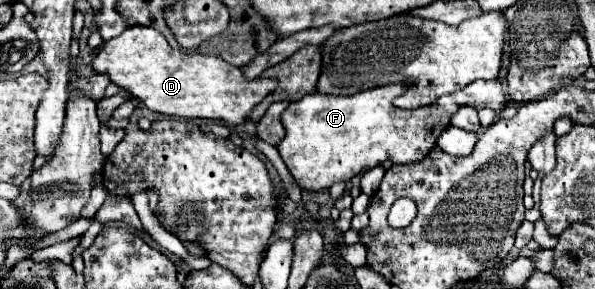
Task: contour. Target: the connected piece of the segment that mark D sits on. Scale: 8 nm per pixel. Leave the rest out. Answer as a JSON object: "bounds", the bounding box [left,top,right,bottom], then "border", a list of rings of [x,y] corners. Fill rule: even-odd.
{"bounds":[92,25,278,125],"border":[[[134,25],[134,29],[126,29],[122,35],[110,39],[104,43],[100,53],[92,61],[94,71],[102,71],[110,75],[110,81],[134,97],[138,97],[150,111],[164,113],[170,117],[178,119],[220,119],[226,125],[240,125],[248,121],[248,115],[252,109],[270,93],[276,89],[278,81],[276,79],[246,79],[240,67],[228,65],[220,57],[212,55],[200,55],[200,53],[190,53],[184,49],[174,49],[166,37],[158,29],[150,29],[144,25]]]}

